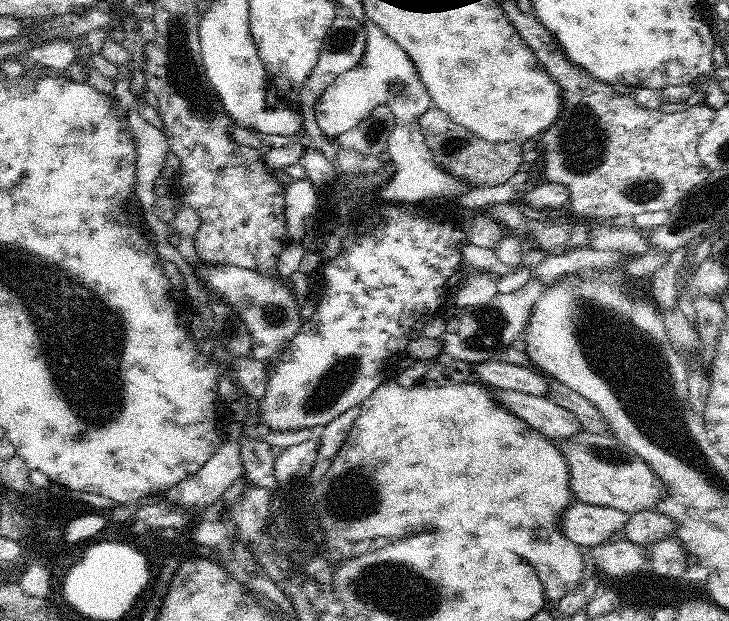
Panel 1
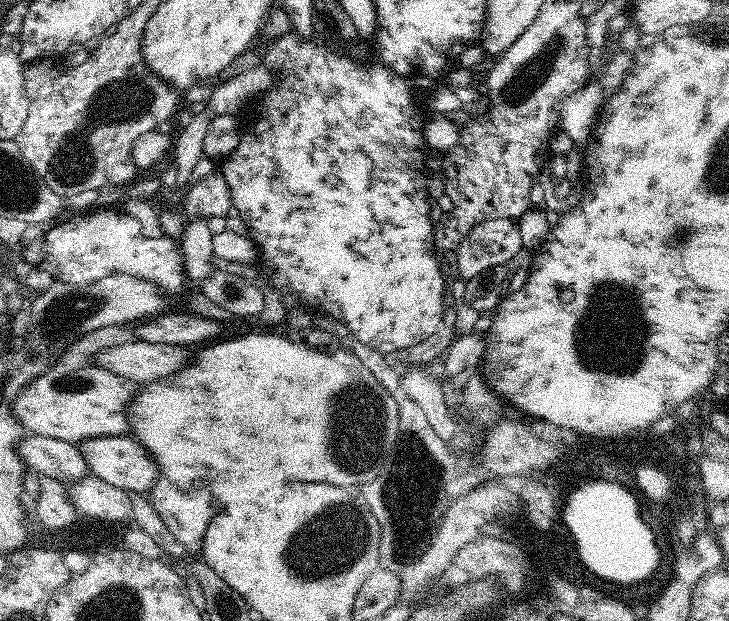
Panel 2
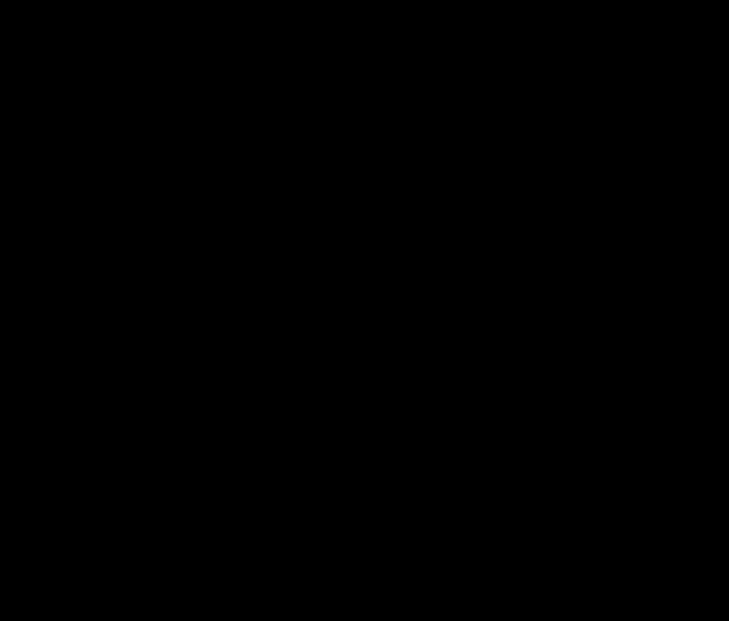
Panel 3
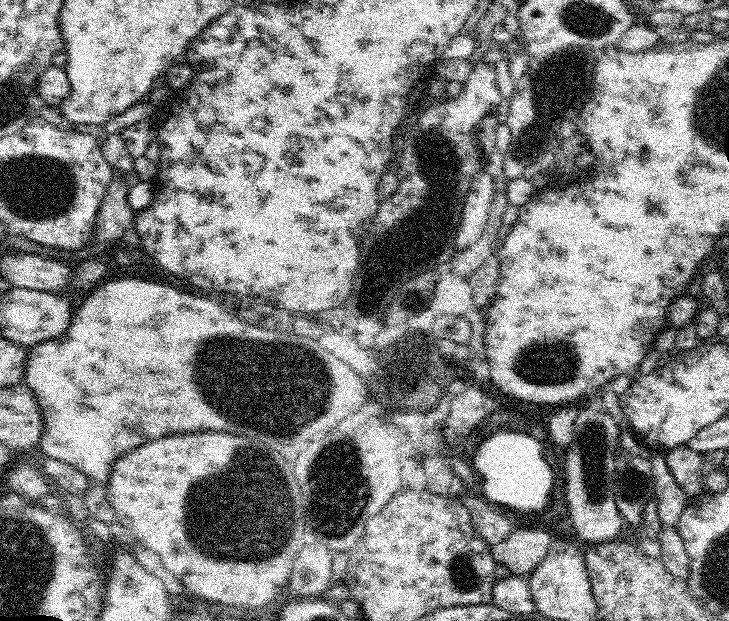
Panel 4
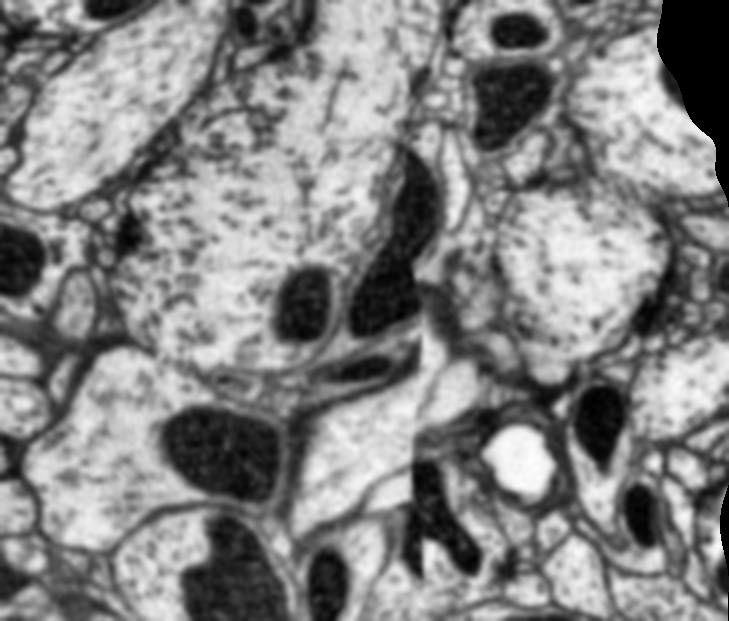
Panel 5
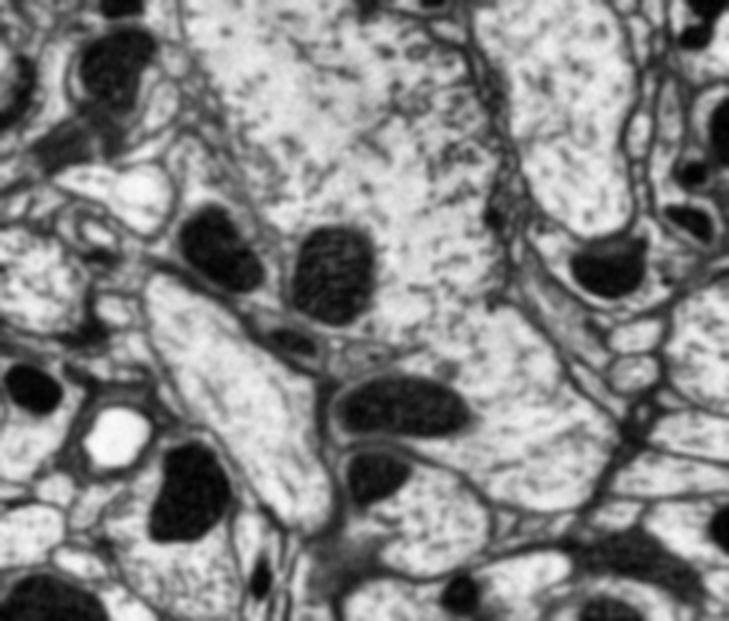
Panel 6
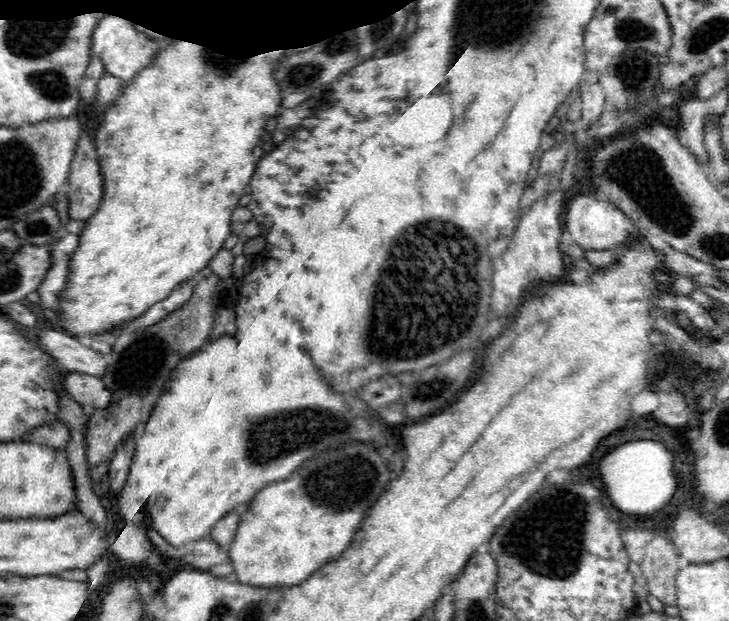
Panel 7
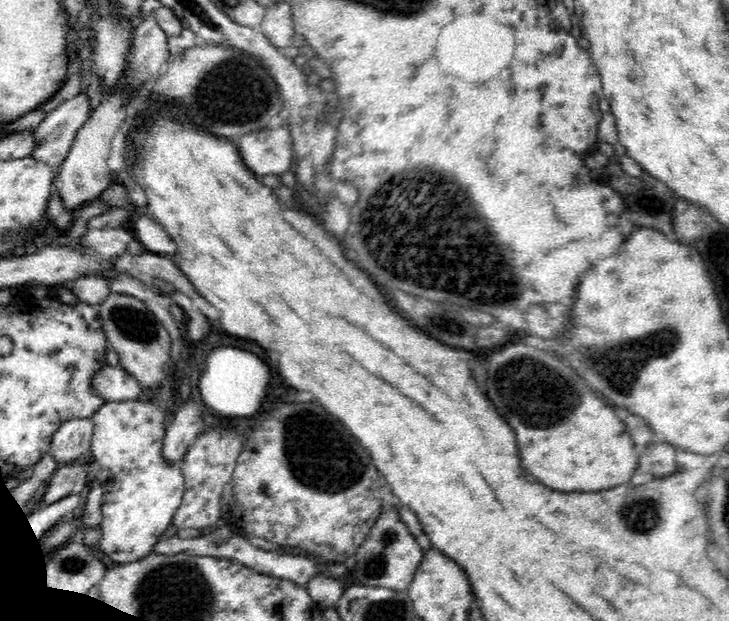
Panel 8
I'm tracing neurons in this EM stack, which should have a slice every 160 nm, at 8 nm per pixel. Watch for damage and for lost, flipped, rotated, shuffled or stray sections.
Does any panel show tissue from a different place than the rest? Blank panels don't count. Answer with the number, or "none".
none

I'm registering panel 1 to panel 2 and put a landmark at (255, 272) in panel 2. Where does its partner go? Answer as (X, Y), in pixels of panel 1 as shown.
(471, 318)

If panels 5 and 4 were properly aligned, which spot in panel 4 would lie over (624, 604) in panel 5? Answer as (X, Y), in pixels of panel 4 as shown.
(614, 601)

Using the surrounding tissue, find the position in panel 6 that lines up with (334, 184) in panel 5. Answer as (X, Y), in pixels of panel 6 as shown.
(314, 163)

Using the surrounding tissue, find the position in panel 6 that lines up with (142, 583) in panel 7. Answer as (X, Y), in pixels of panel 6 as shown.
(618, 541)

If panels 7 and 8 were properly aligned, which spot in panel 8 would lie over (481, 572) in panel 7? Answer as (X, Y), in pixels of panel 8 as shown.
(387, 494)

